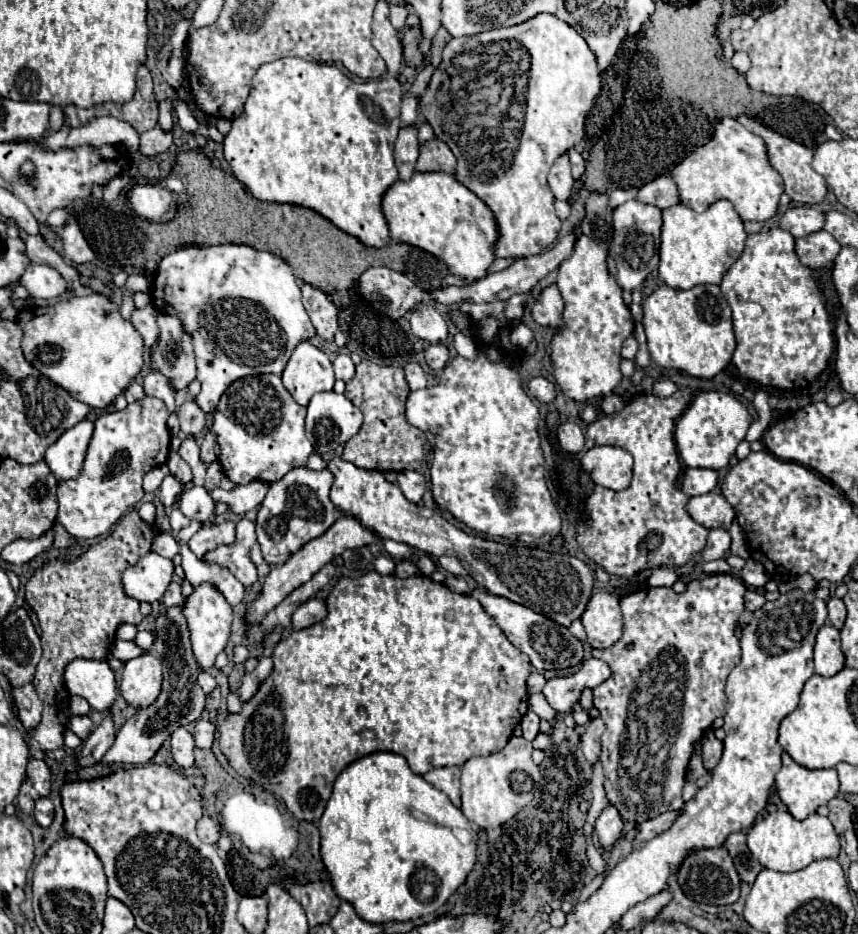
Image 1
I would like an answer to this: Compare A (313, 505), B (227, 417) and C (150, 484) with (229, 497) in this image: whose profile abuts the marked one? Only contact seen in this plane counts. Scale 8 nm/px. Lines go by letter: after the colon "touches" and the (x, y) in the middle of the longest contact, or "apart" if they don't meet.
A: touches (265, 494)
B: touches (251, 482)
C: apart

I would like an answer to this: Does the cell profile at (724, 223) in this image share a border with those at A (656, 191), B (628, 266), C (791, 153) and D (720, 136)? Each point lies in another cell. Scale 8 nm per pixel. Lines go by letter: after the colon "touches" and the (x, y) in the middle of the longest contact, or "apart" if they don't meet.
A: touches (670, 206)
B: touches (659, 241)
C: apart
D: touches (711, 204)

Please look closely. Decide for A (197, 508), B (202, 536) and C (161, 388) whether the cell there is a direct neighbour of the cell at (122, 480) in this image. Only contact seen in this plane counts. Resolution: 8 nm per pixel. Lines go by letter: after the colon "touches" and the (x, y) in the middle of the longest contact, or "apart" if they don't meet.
A: apart
B: apart
C: touches (161, 400)

